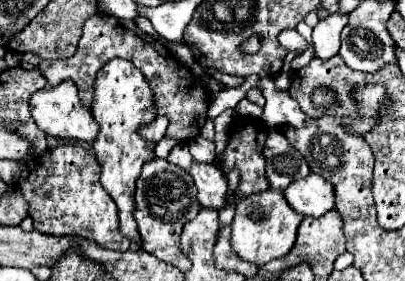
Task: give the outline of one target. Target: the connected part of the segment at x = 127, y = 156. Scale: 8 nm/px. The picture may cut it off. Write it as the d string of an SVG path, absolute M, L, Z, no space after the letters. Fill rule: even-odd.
M113 59L107 63L95 79L95 99L93 99L93 117L99 123L99 135L93 143L95 157L101 165L101 185L111 195L119 209L119 231L131 241L133 249L139 249L141 237L137 231L137 223L133 219L135 211L135 181L141 175L141 167L145 161L153 159L153 143L141 139L137 135L137 127L155 119L153 113L153 97L147 79L141 71L125 61Z

